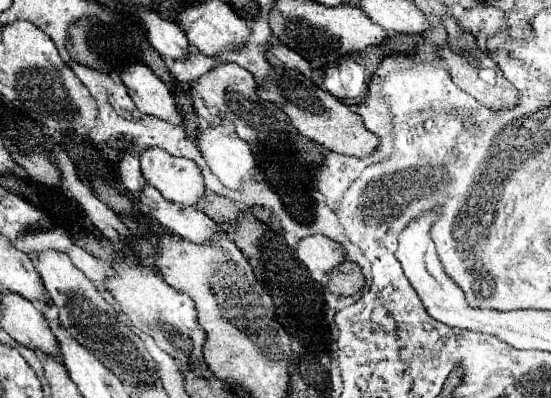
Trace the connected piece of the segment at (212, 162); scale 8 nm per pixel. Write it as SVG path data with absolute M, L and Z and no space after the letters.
M229 120L197 132L197 146L213 174L231 190L239 190L243 178L253 176L257 160L245 140L235 134Z

